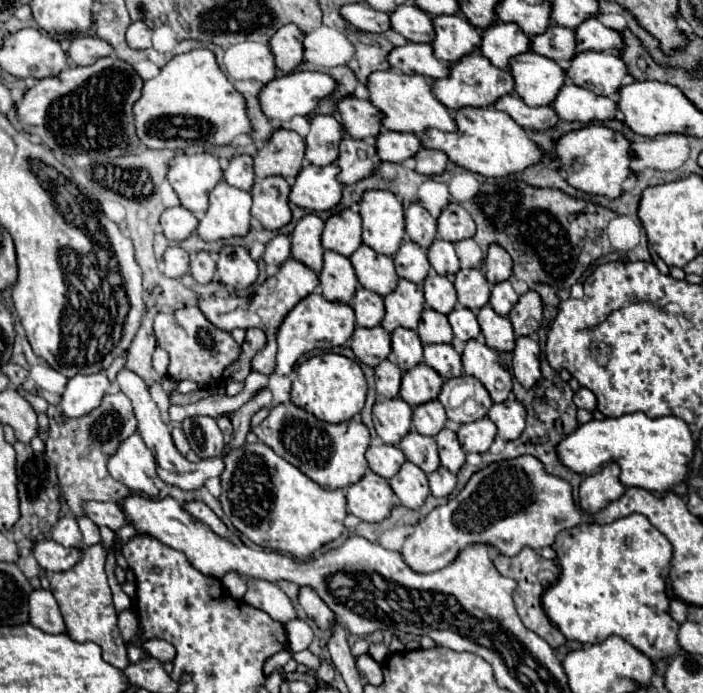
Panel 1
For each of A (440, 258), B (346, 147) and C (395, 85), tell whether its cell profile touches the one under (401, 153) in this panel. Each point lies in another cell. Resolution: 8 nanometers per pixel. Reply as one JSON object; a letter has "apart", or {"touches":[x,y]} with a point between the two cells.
{"A":"apart","B":{"touches":[375,151]},"C":{"touches":[399,131]}}

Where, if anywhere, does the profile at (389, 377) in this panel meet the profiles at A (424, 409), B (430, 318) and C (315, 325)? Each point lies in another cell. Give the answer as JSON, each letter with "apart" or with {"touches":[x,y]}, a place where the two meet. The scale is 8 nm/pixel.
{"A":"apart","B":"apart","C":"apart"}

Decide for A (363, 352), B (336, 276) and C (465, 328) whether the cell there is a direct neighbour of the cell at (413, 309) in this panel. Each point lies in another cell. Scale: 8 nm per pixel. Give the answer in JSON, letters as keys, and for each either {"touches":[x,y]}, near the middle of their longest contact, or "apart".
{"A":{"touches":[385,329]},"B":"apart","C":"apart"}

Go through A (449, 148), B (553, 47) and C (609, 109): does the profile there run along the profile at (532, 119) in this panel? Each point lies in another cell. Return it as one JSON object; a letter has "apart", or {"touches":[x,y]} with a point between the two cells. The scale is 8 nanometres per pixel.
{"A":{"touches":[510,117]},"B":"apart","C":{"touches":[555,111]}}

